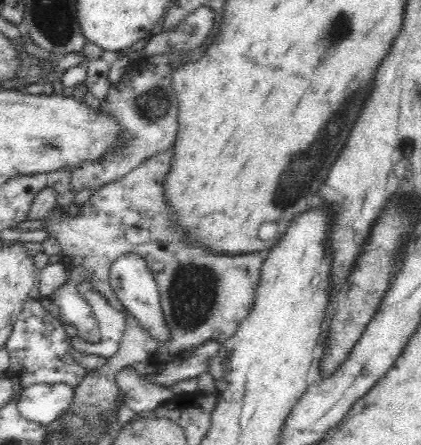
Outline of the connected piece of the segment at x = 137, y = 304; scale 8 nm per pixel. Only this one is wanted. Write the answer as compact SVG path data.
M134 253L121 255L121 257L115 259L111 264L108 282L118 297L118 300L124 304L126 310L133 315L133 317L136 317L139 323L141 323L141 326L149 334L158 341L165 343L165 341L169 339L169 328L167 328L167 324L165 324L165 320L163 320L158 289L153 275L151 275L151 272L147 269L146 261Z

